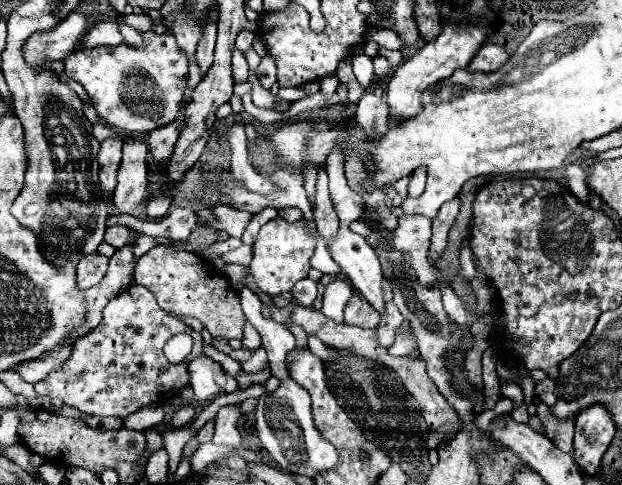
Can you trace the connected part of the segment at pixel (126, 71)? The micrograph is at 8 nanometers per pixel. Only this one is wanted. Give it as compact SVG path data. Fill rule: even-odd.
M143 32L141 38L143 42L139 46L123 42L119 46L77 50L65 60L65 74L85 88L97 116L129 134L149 134L175 122L185 100L183 92L189 74L189 58L177 46L173 34L159 36L155 32ZM95 56L101 56L101 66L97 66Z

